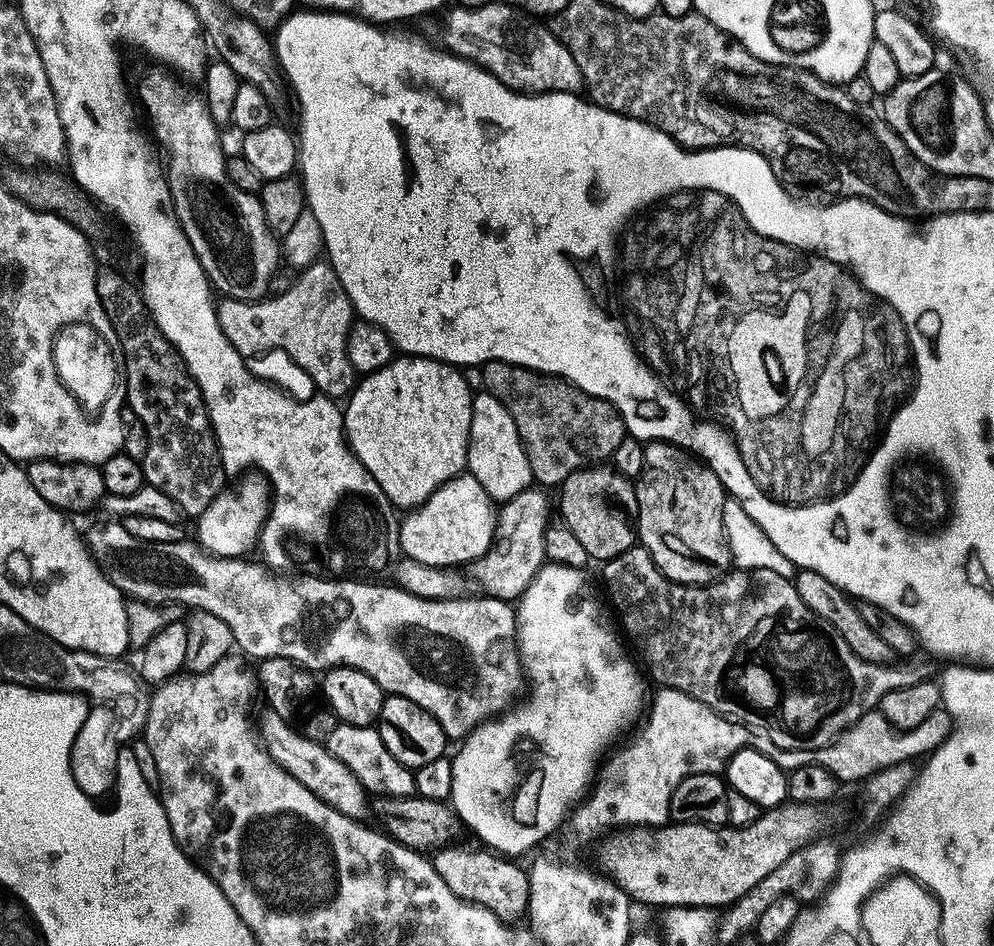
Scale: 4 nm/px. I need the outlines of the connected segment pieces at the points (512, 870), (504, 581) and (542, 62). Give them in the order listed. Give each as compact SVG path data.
M449 846L446 848L441 848L439 851L435 853L431 857L432 865L434 866L434 870L438 870L438 874L442 878L442 882L446 882L446 886L450 886L450 890L454 890L454 894L456 897L459 898L459 900L467 900L469 904L477 904L478 906L482 906L486 910L490 910L493 912L496 917L498 917L499 920L503 920L505 922L516 922L519 920L516 920L525 915L528 910L528 873L525 871L525 869L522 867L519 868L519 863L513 862L511 859L505 858L503 855L497 854L495 851L492 850L480 850L484 852L475 852L472 848L456 848L457 846Z
M530 486L522 494L499 505L492 545L488 547L486 554L482 554L470 565L472 576L480 587L477 589L483 595L492 596L495 600L519 601L538 570L544 567L544 535L550 523L548 496L544 492L547 491Z
M486 2L480 8L453 7L444 24L447 51L472 61L498 78L507 88L521 94L541 92L579 93L582 77L574 62L574 54L552 33L547 23L512 8L506 2Z

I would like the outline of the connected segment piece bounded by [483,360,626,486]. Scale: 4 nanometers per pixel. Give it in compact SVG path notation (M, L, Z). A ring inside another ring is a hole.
M490 360L483 370L484 388L503 402L518 426L537 485L559 486L579 468L607 461L626 438L624 419L609 400L591 396L558 376L519 368L504 360Z

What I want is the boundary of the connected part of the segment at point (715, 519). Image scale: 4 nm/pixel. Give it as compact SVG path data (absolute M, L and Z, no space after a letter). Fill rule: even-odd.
M662 440L645 443L644 469L640 471L634 487L640 507L638 540L663 576L676 584L715 584L733 567L722 522L726 493L714 470L703 460L676 444L665 444Z

